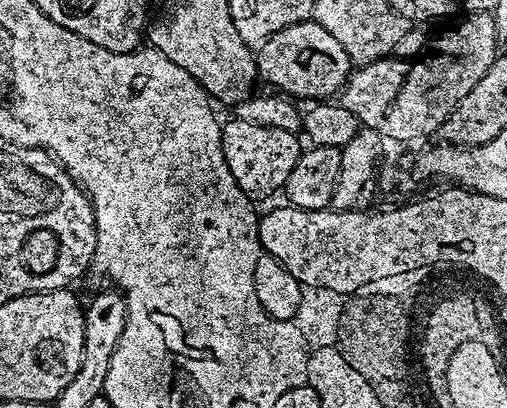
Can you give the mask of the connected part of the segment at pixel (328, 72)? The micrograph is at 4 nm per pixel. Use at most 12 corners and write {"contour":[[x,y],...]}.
{"contour":[[314,19],[257,49],[258,75],[300,101],[323,102],[353,62]]}

